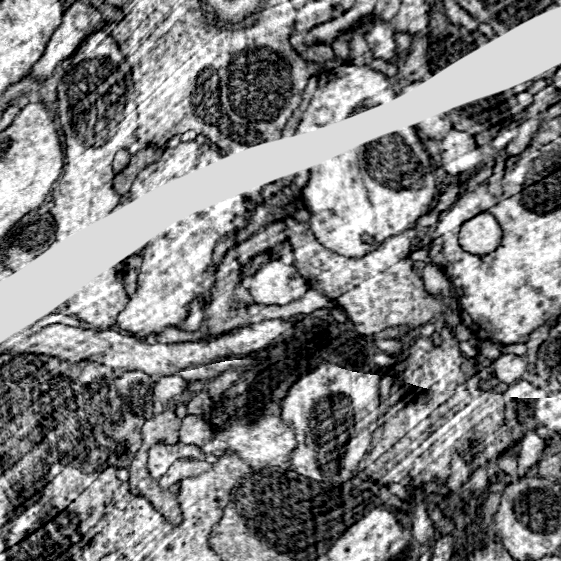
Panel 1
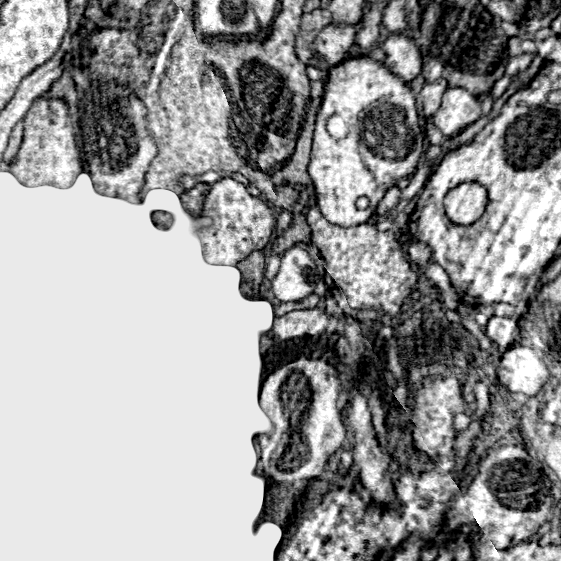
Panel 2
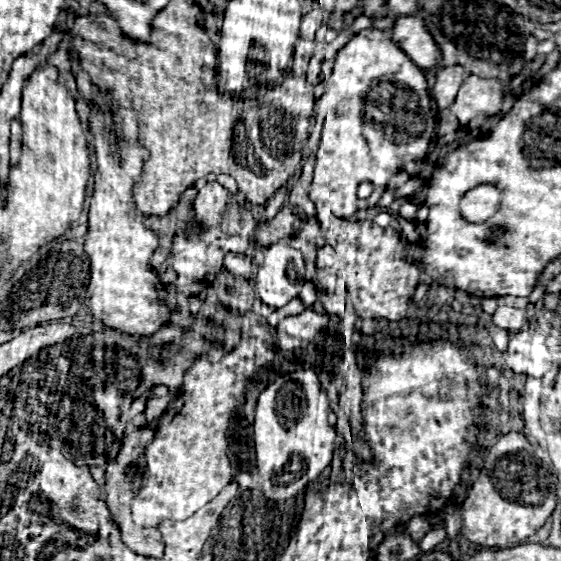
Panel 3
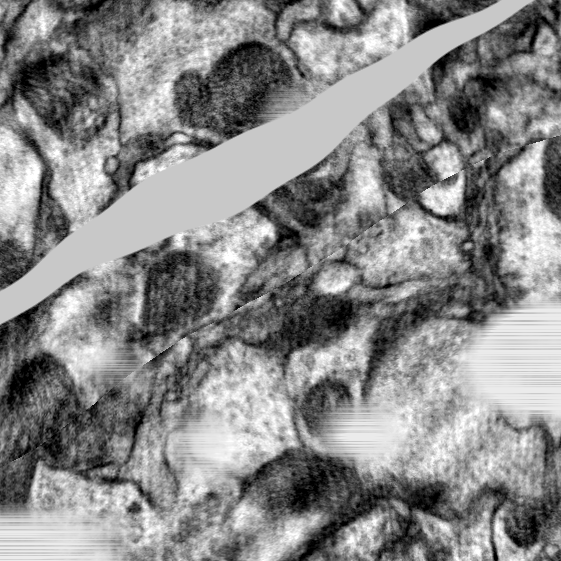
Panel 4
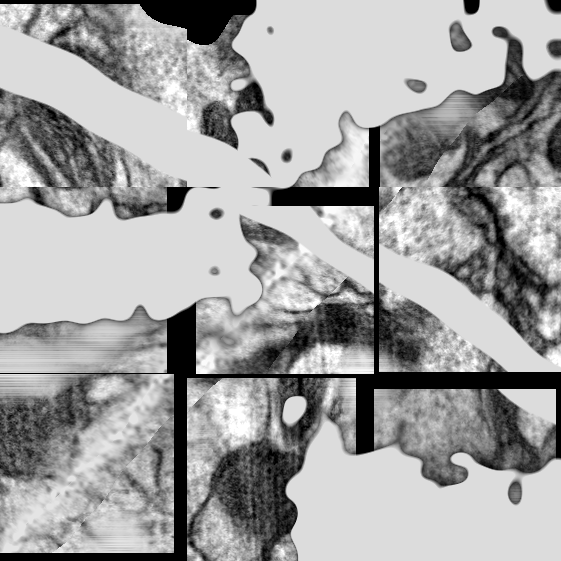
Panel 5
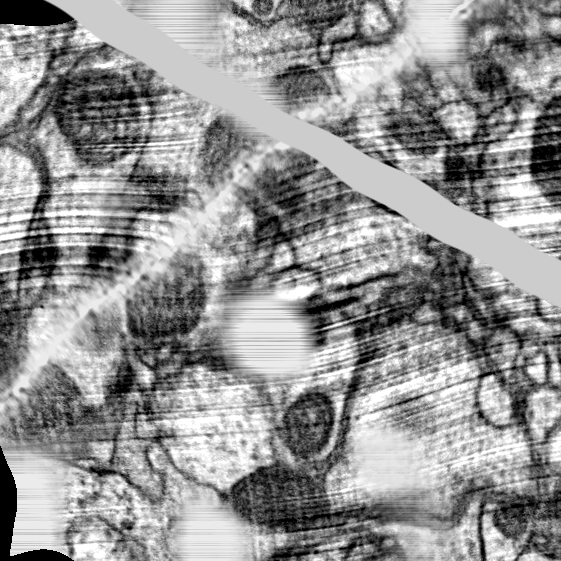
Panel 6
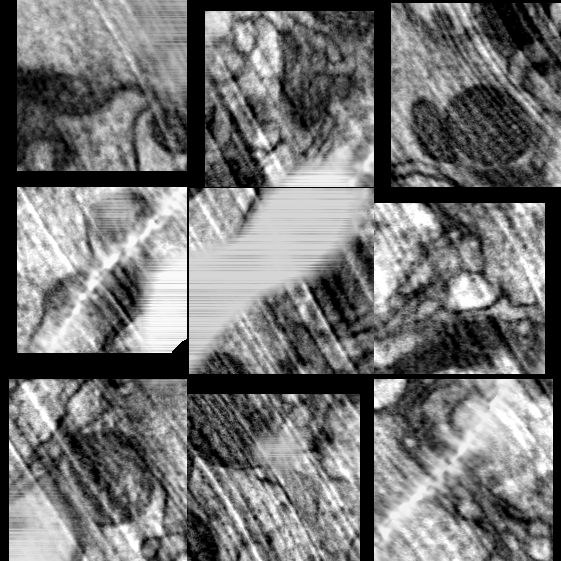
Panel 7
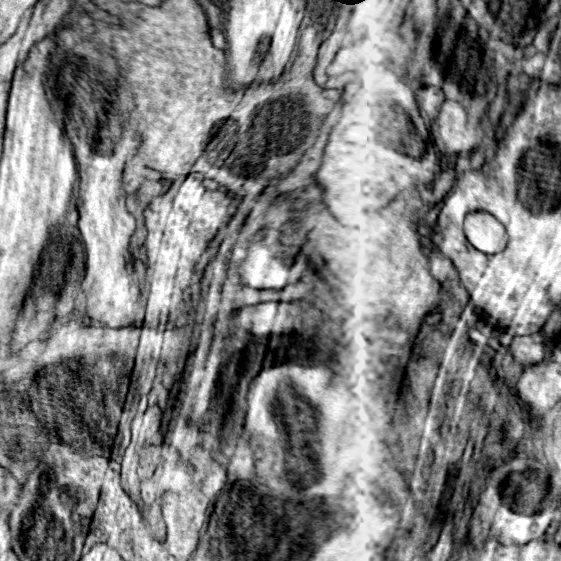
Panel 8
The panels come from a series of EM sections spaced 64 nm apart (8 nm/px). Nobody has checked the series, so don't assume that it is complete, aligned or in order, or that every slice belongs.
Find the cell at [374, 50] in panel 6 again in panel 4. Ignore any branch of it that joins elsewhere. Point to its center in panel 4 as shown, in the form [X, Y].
[384, 46]

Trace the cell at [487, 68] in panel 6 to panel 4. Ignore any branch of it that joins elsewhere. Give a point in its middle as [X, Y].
[461, 115]

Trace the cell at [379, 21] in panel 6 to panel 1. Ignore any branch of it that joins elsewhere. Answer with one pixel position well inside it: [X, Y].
[381, 41]

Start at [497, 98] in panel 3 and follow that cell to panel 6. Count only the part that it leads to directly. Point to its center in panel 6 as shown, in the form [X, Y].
[459, 121]

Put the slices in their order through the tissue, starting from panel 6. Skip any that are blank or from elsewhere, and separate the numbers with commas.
6, 4, 7, 5, 1, 8, 2, 3

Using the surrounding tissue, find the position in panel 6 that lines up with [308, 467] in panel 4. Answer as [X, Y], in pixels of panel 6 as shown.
[279, 486]

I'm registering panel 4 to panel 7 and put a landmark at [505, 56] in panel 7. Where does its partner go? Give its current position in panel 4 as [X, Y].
[274, 11]

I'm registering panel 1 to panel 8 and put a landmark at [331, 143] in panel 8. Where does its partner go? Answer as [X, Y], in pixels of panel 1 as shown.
[301, 123]

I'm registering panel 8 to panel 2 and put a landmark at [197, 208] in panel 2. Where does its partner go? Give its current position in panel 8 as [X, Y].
[157, 200]

